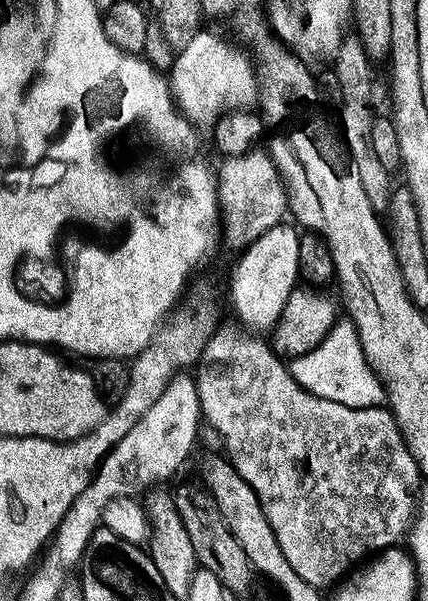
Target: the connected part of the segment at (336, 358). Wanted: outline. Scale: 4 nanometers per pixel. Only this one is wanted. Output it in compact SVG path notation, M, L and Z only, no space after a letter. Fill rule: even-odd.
M349 318L337 319L321 343L308 353L291 359L288 369L299 386L345 407L379 406L385 399L384 387L367 364L357 330Z

